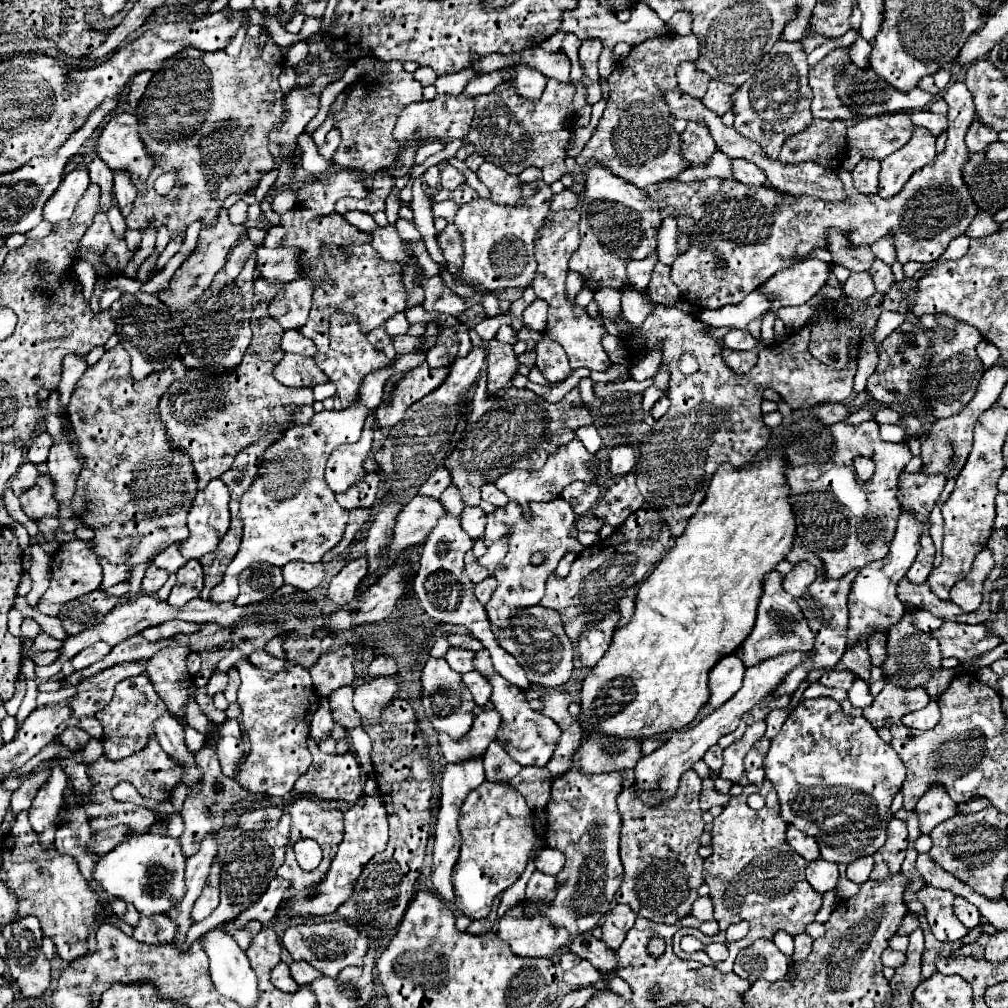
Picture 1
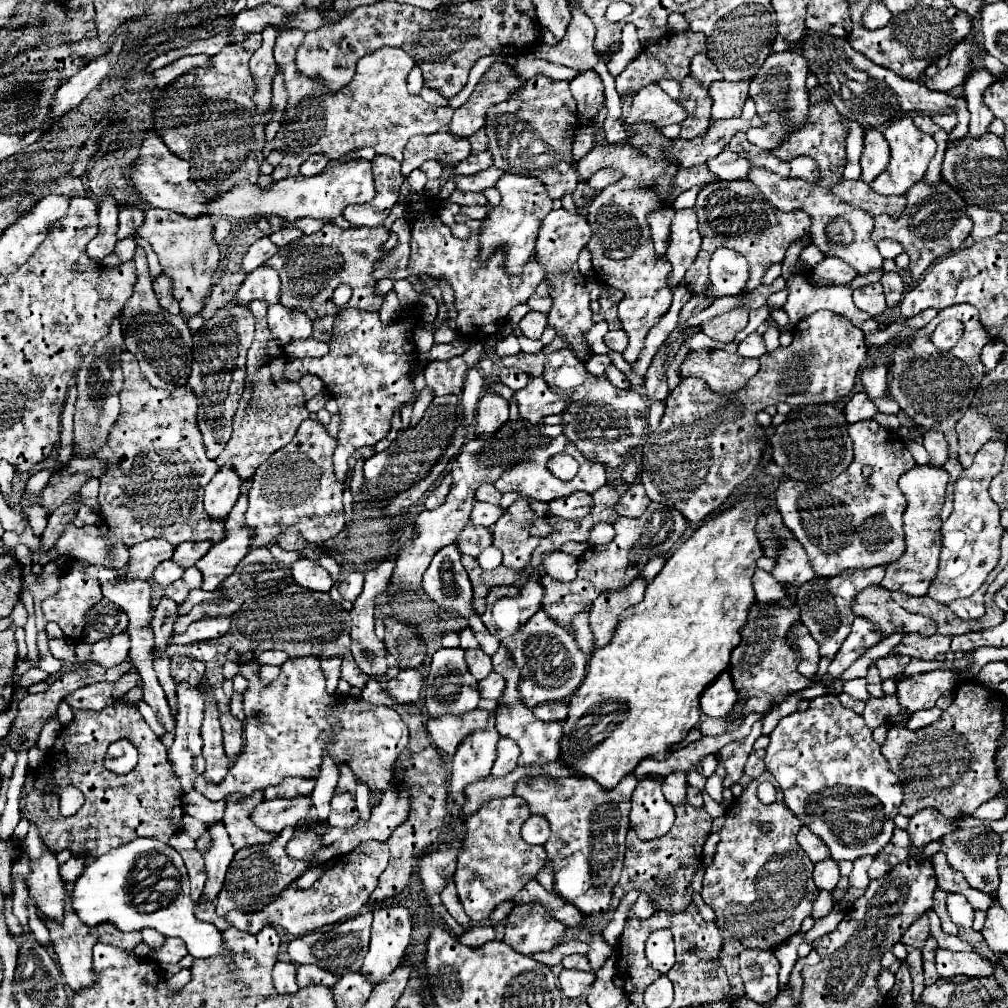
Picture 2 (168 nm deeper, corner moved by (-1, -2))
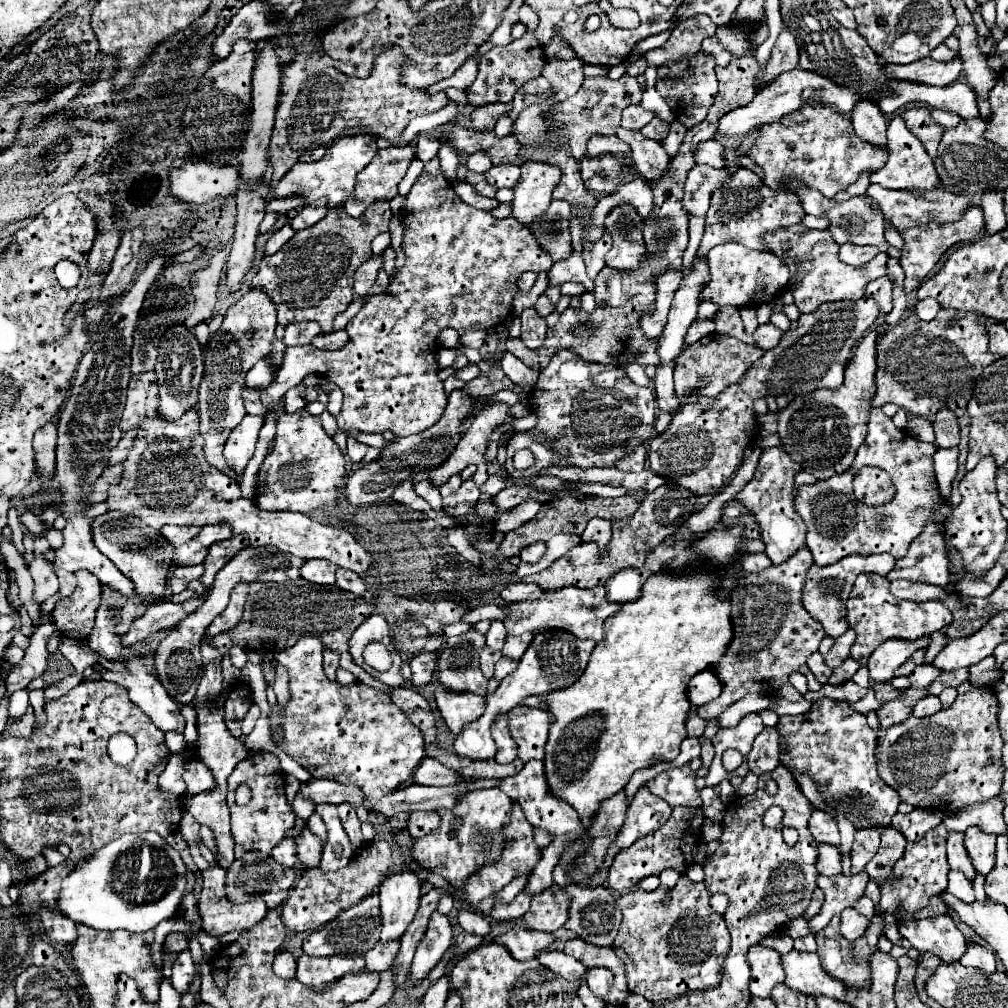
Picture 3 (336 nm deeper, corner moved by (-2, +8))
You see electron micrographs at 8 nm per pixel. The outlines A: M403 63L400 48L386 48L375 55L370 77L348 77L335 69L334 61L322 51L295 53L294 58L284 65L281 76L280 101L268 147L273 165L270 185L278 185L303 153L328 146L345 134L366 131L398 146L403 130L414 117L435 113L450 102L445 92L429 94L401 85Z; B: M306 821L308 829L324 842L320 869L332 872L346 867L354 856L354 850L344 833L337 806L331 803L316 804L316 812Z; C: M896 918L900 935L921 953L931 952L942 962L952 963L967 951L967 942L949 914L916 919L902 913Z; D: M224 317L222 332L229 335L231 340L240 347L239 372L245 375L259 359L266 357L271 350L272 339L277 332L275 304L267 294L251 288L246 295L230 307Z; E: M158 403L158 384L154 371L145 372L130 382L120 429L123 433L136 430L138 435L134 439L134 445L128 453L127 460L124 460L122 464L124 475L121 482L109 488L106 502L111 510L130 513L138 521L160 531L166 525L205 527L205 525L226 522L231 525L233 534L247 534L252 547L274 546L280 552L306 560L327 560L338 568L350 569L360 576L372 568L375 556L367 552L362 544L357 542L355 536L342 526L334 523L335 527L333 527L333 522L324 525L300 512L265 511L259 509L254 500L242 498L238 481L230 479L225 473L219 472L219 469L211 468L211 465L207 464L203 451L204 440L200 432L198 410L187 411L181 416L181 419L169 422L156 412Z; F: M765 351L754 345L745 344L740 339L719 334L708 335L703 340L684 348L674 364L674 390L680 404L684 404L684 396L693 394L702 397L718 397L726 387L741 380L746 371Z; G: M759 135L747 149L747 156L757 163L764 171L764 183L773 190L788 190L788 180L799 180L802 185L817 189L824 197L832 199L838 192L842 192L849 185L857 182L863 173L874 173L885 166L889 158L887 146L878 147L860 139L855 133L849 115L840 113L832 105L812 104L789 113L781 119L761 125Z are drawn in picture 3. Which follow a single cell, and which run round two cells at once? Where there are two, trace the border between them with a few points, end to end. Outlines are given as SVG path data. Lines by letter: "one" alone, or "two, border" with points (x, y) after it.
A: one
B: two, border (316, 811), (325, 826), (326, 842)
C: one
D: one
E: one
F: one
G: one

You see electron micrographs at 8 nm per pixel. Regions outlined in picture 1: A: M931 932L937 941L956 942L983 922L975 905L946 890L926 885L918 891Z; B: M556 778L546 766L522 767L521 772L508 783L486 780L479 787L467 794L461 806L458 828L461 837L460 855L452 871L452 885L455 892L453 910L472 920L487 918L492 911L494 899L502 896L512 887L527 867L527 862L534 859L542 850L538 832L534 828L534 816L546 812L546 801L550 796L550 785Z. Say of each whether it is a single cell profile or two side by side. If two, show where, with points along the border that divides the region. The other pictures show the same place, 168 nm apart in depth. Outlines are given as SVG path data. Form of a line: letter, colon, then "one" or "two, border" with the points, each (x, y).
A: two, border (955, 896), (952, 901), (953, 915), (969, 929)
B: two, border (507, 783), (522, 794), (526, 804), (535, 814)

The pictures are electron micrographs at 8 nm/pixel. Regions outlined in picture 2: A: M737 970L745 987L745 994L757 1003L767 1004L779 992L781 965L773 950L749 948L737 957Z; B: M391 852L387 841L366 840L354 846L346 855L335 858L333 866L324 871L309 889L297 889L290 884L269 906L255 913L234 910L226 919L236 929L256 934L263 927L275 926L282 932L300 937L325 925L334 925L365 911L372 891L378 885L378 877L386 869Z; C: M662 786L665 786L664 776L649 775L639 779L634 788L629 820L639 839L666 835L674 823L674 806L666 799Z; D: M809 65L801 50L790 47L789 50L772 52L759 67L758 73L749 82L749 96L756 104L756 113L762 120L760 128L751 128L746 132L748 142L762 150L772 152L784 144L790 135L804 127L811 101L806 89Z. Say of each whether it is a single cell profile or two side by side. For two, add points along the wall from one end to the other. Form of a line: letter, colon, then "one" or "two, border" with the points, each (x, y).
A: one
B: one
C: one
D: one

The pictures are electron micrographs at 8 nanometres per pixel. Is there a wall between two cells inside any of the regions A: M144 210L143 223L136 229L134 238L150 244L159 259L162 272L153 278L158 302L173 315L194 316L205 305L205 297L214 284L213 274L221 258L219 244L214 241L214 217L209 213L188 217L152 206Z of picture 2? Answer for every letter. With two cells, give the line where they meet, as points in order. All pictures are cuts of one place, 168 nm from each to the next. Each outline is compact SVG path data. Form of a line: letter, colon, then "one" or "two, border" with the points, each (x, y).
A: two, border (162, 272), (172, 282), (171, 293), (181, 313)

